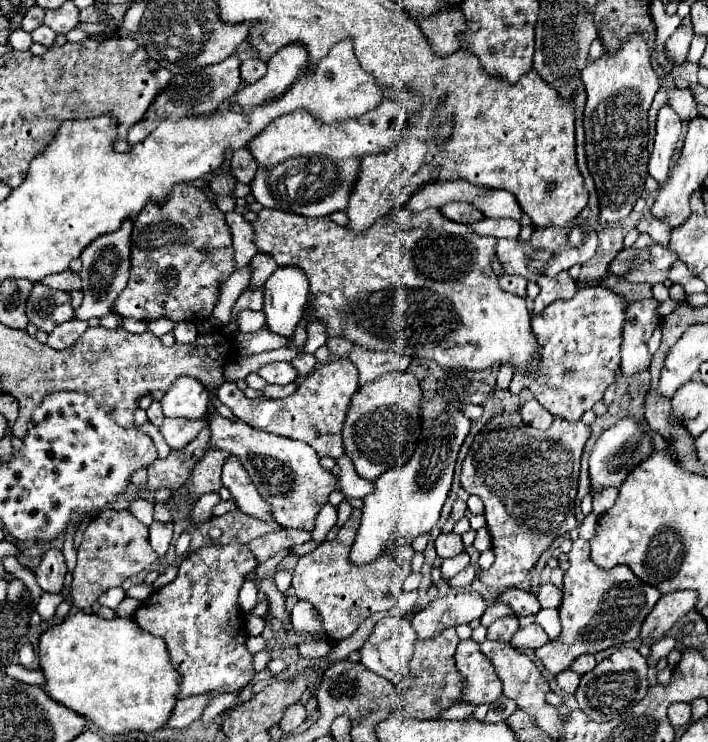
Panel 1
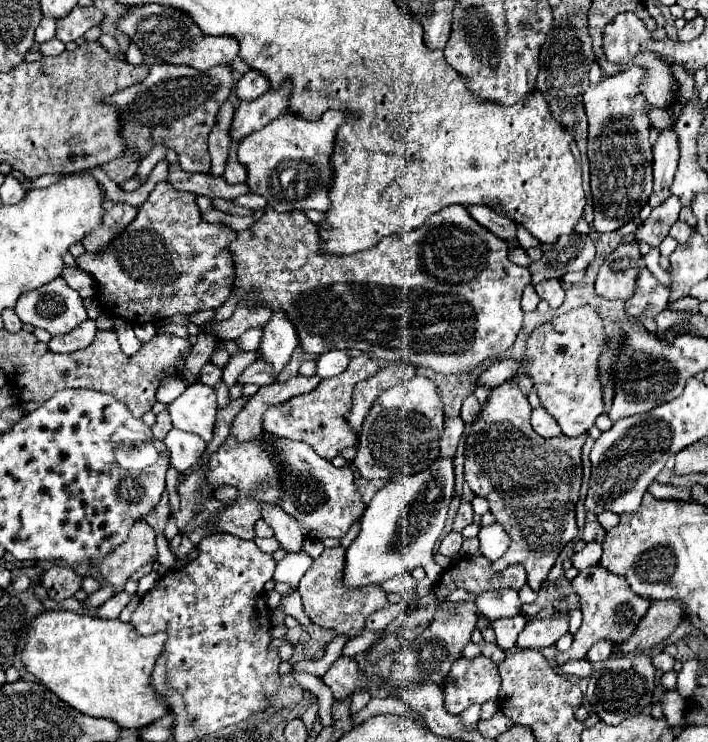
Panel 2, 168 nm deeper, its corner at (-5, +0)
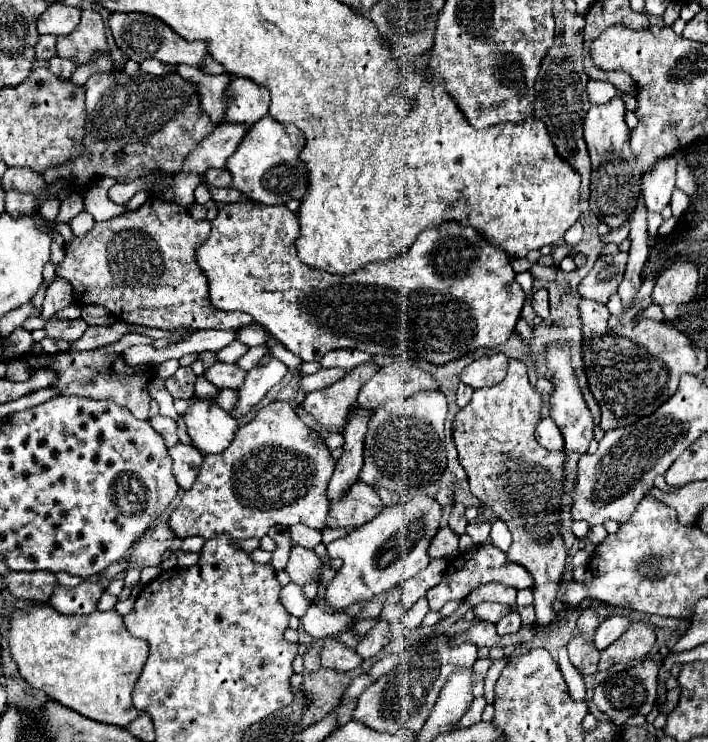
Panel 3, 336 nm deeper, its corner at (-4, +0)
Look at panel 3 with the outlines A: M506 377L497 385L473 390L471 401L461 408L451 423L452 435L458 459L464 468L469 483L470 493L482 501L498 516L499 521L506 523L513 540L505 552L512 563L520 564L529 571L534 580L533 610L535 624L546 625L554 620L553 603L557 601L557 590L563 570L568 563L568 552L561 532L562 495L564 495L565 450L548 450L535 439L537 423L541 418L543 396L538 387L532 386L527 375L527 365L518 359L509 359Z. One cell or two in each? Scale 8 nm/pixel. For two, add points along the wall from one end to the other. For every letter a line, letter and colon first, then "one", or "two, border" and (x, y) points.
A: one

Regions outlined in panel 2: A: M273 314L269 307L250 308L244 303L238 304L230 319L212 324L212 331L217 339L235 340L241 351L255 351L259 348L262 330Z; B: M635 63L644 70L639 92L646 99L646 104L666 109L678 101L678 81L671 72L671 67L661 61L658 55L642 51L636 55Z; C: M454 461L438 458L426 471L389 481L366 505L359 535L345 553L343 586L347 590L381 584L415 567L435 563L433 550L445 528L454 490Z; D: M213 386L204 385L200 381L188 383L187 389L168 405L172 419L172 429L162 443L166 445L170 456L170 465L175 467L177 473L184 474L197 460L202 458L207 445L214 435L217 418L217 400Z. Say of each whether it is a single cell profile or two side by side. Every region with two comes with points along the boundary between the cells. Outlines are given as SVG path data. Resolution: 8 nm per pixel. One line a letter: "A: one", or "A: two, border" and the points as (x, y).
A: two, border (262, 329), (257, 327), (249, 328), (234, 339)
B: one
C: one
D: two, border (172, 428), (175, 427), (197, 434), (206, 442)

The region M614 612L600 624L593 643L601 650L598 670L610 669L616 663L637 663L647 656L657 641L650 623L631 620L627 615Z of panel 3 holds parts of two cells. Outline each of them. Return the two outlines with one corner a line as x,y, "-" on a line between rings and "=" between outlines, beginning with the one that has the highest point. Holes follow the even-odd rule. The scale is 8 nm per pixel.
614,612
609,618
605,619
605,622
600,624
596,634
594,635
593,643
595,647
599,650
604,651
608,645
614,643
623,633
630,628
633,620
631,620
627,615
622,614
620,617
620,612
=
632,622
625,633
601,651
598,670
606,671
616,663
637,663
647,656
656,641
657,635
650,623

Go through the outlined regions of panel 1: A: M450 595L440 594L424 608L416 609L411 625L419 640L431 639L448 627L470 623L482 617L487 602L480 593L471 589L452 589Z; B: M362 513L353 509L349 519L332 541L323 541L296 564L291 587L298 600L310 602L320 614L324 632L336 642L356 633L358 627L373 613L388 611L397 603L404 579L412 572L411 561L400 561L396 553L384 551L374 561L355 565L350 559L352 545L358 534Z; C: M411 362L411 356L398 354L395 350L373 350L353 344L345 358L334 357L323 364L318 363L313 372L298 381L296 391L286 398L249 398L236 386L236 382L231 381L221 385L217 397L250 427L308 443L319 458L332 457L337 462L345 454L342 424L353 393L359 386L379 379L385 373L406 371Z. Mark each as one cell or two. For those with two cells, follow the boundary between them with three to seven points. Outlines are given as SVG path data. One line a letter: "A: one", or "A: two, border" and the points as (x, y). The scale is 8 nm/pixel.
A: one
B: one
C: two, border (345, 358), (358, 371), (359, 385)

